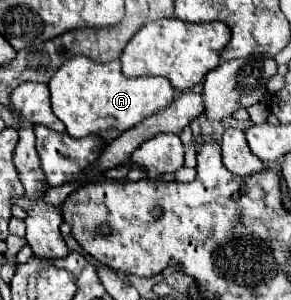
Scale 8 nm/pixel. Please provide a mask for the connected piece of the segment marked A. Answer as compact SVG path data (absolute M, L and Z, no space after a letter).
M75 56L67 60L55 76L49 80L53 114L65 124L69 136L101 136L101 140L111 142L129 128L137 126L153 112L159 112L177 96L175 88L167 78L143 76L125 78L121 74L121 62L113 60L109 64L97 64L85 56Z

